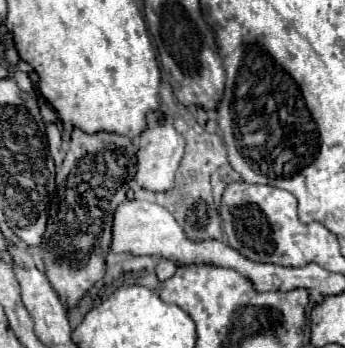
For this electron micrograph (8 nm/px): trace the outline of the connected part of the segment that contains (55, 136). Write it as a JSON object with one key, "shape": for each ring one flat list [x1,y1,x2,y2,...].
{"shape":[[47,123,47,145,49,145,49,153,55,161,55,165,59,167,65,153,61,151,61,127,59,123]]}

